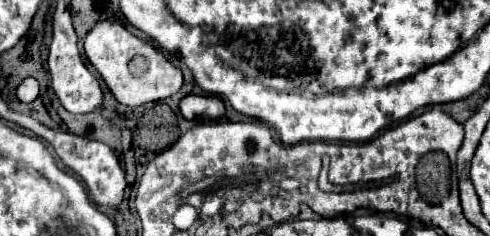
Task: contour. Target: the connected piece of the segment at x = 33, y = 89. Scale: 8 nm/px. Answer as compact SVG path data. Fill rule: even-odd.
M24 79L16 89L16 97L20 103L32 103L38 97L38 81L36 79Z

